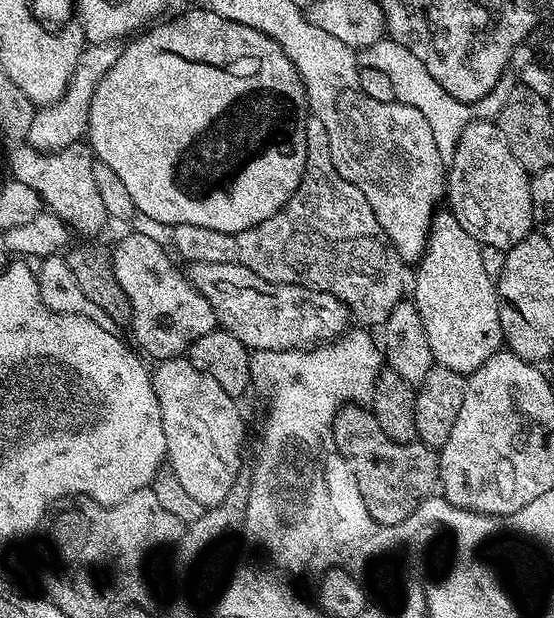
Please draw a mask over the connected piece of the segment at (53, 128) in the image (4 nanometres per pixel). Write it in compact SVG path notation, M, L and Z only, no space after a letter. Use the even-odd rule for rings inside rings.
M121 41L94 42L87 45L80 60L74 65L72 80L61 100L50 106L35 109L28 139L29 145L35 146L37 150L49 152L64 148L73 142L81 142L87 137L86 125L92 108L92 96L96 96L96 84L100 84L100 80L104 80L108 68L112 68L112 64L116 64L116 60L120 60L122 48Z

